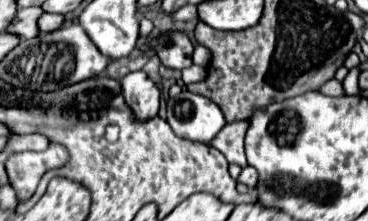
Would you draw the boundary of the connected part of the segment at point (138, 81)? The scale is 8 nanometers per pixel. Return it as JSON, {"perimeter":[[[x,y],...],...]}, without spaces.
{"perimeter":[[[131,72],[121,80],[125,100],[139,120],[157,116],[159,110],[159,88],[145,72]]]}

